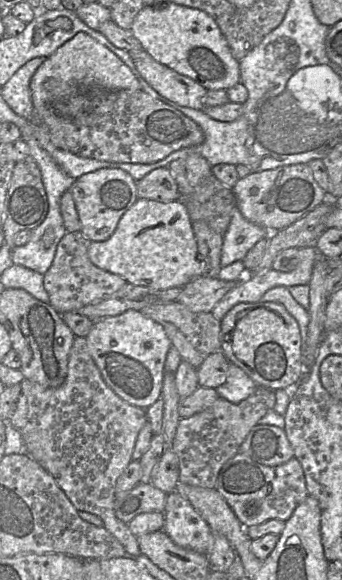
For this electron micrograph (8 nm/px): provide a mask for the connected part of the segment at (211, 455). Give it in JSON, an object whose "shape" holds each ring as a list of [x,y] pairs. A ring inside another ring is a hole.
{"shape":[[[258,387],[239,403],[219,397],[211,406],[187,418],[180,418],[172,443],[179,463],[179,482],[203,488],[216,488],[223,465],[234,457],[250,430],[275,405],[275,391]]]}

